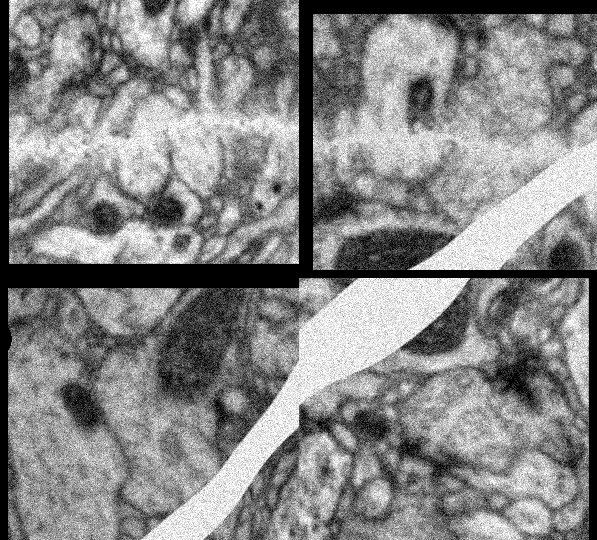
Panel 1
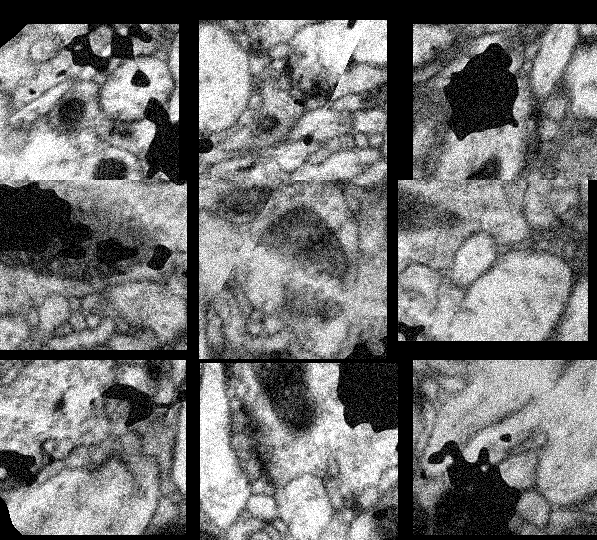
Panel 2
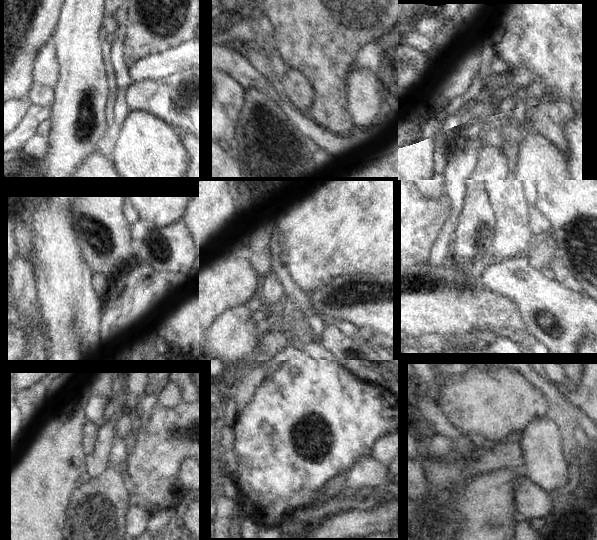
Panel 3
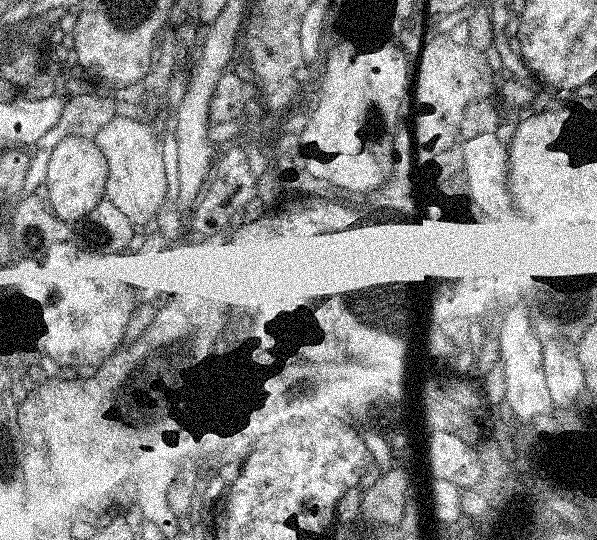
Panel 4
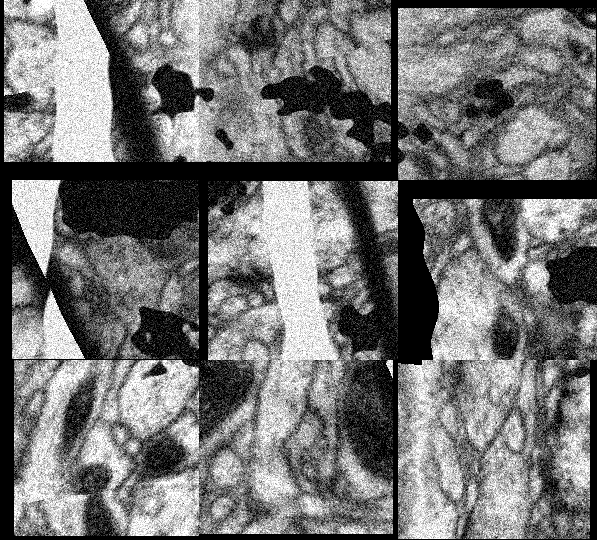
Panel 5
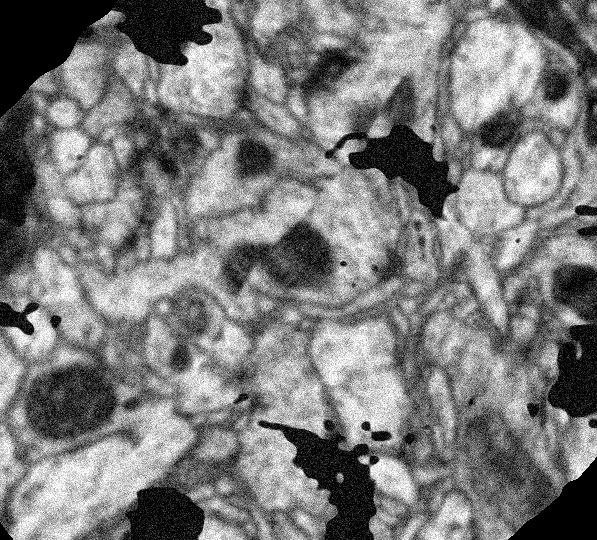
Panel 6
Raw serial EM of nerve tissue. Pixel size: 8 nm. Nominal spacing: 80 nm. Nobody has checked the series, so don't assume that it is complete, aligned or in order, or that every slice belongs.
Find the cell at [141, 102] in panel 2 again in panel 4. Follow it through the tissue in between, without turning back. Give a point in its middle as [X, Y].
[76, 178]

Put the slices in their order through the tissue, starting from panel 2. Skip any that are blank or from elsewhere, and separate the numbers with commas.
2, 1, 4, 6, 5, 3

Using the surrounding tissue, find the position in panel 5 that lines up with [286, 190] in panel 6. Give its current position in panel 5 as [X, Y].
[382, 225]

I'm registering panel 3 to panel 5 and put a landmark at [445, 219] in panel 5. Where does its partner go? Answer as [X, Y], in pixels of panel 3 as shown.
[24, 336]

